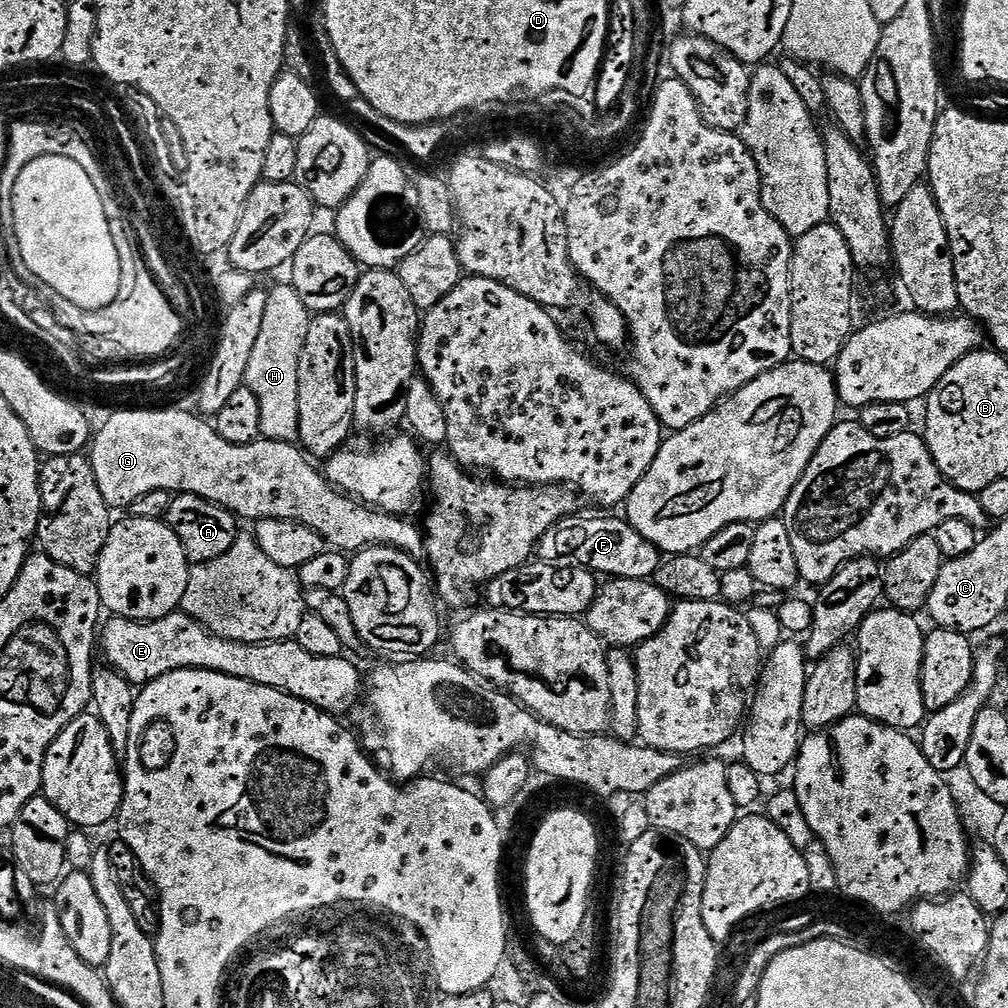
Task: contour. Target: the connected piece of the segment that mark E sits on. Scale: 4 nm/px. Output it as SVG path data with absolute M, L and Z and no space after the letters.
M182 610L157 620L127 620L112 616L109 621L102 628L102 652L104 648L108 655L107 663L121 672L133 686L149 684L178 670L201 668L285 692L337 718L343 717L343 712L350 711L360 696L360 672L347 660L347 655L318 658L302 650L295 639L270 644L243 644L226 640L209 632Z

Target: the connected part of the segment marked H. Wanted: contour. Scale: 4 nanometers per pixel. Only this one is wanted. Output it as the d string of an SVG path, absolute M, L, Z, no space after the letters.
M284 282L268 292L266 314L262 317L262 330L258 330L258 342L254 342L254 354L250 354L250 366L246 386L254 390L258 406L262 410L263 439L293 443L299 437L298 430L298 362L302 346L306 342L310 313L298 298L291 283Z

